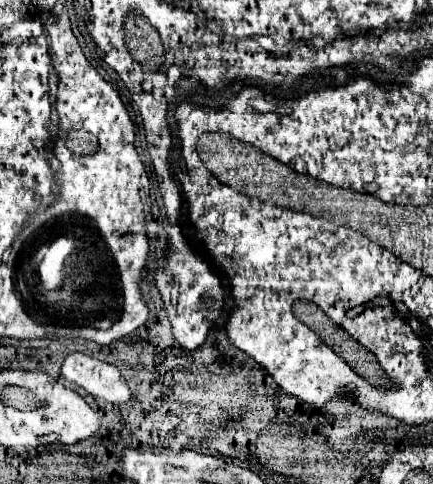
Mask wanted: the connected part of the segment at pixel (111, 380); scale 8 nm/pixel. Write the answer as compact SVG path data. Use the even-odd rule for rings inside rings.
M71 352L61 368L61 376L89 392L91 396L103 398L113 404L121 404L129 400L129 388L121 378L119 368L95 360L81 352Z

